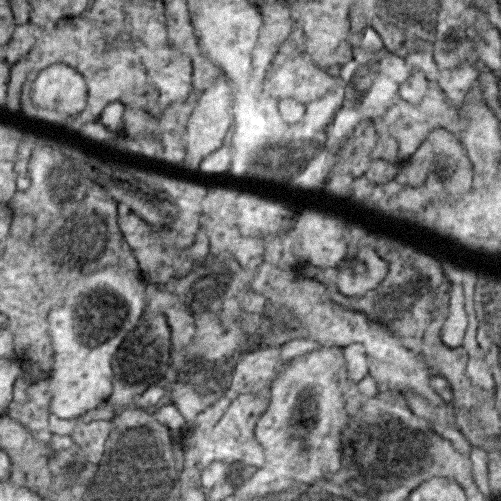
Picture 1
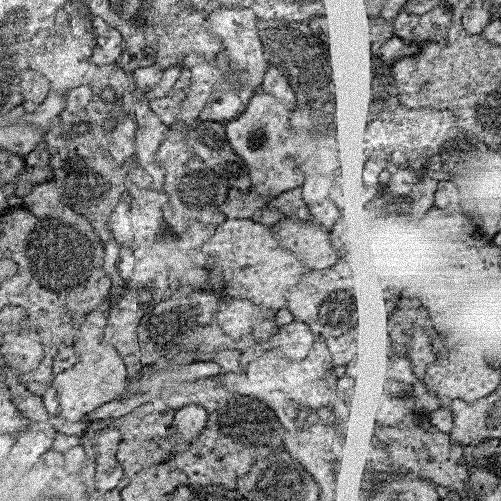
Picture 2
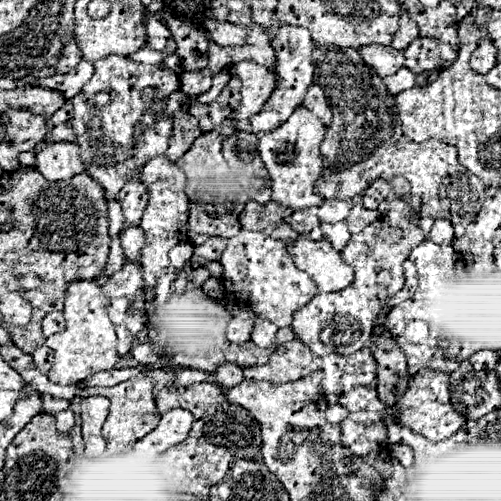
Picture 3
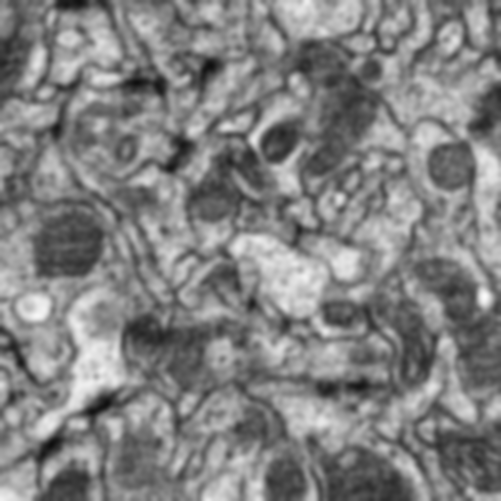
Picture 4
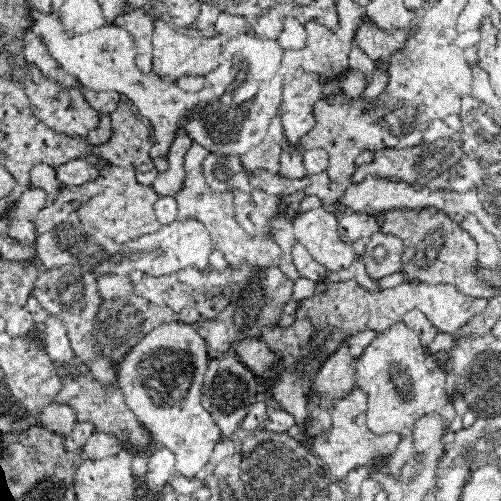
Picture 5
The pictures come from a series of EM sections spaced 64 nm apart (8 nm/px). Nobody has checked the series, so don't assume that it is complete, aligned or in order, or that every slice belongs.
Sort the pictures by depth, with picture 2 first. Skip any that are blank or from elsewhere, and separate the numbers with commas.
2, 3, 4, 1, 5

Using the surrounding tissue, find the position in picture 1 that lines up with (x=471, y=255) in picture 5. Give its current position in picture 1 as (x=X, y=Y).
(x=439, y=322)

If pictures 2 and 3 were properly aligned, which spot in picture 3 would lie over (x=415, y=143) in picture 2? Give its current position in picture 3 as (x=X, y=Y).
(x=415, y=176)

